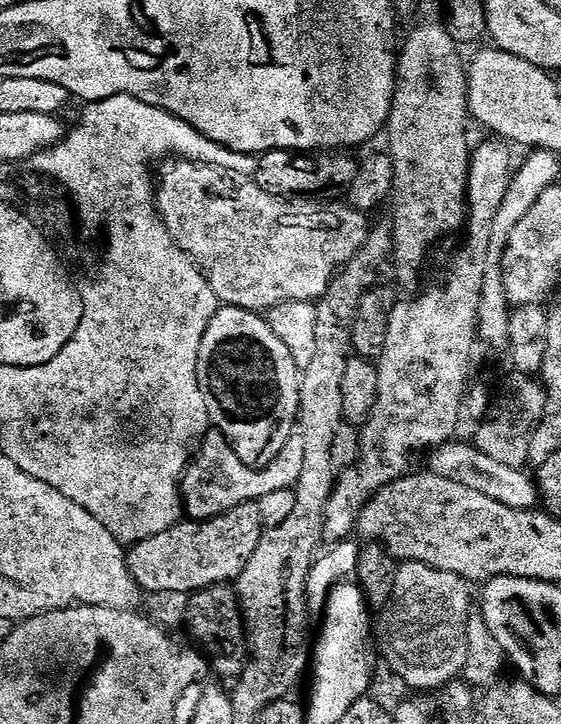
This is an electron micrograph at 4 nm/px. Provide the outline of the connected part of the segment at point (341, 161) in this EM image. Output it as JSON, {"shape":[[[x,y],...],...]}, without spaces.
{"shape":[[[275,148],[259,157],[260,165],[255,181],[262,190],[275,196],[289,198],[316,198],[319,192],[328,192],[331,188],[347,189],[358,174],[360,160],[351,156],[348,150],[313,150],[311,152],[293,152],[291,148]]]}

